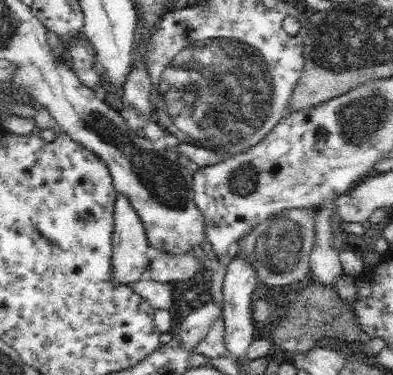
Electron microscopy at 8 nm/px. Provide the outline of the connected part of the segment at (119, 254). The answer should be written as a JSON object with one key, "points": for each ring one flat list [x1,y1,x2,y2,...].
{"points":[[121,196,114,209,114,221,109,279,114,287,128,287,146,275,145,251,149,245,140,218]]}

